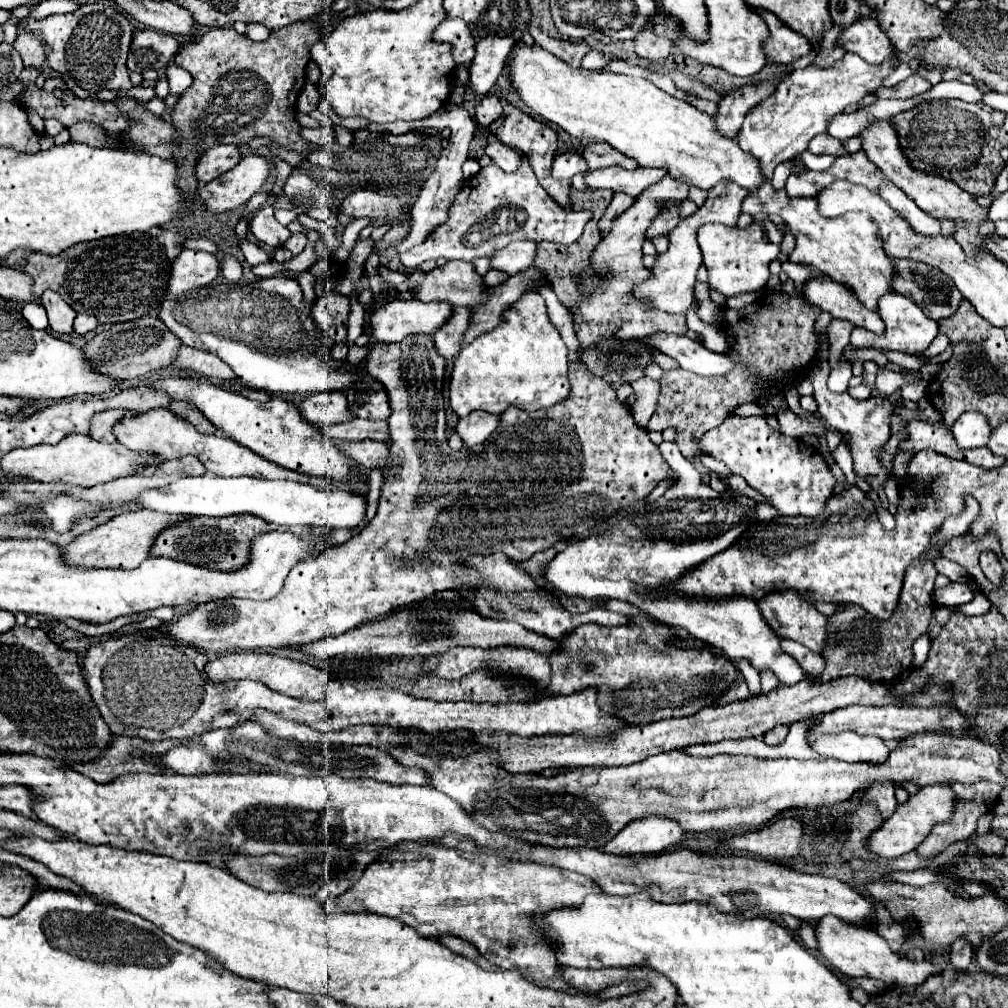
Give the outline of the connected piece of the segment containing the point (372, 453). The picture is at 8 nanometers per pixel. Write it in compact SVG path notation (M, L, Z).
M332 439L332 443L344 451L354 463L360 463L366 469L386 469L388 461L388 445L374 441L374 439L360 439L360 441L340 441Z

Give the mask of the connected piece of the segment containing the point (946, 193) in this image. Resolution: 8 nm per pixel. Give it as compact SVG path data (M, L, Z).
M880 121L880 125L872 125L872 127L874 129L866 129L864 133L860 133L864 153L892 183L896 183L908 197L912 197L912 201L922 211L926 211L930 217L936 217L936 219L952 219L952 221L964 221L964 223L982 223L982 221L986 221L988 209L980 207L970 193L962 191L952 181L920 173L920 171L916 171L908 165L908 161L904 159L904 153L900 151L896 131L890 127L888 121Z

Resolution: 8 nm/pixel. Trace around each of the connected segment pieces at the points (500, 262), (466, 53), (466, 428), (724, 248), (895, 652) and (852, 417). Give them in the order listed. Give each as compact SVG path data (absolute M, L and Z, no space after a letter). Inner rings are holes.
M514 241L504 249L496 249L496 253L492 255L492 267L498 271L506 271L510 275L520 273L532 265L534 251L534 241Z
M444 19L434 31L434 39L448 41L452 45L454 61L472 61L476 41L474 41L474 37L464 21Z
M476 411L476 413L470 413L468 417L462 417L456 425L456 431L462 437L466 447L474 447L484 443L498 423L500 423L500 415Z
M754 221L746 229L726 227L726 225L704 225L698 229L698 243L702 249L704 265L708 269L710 287L718 293L732 297L746 291L758 291L768 283L770 263L780 253L780 241L784 231L778 229L772 221Z
M914 561L906 569L898 609L886 621L870 617L860 607L840 605L840 611L828 619L828 645L822 653L826 669L820 681L830 681L842 675L872 677L876 681L882 681L898 677L904 671L908 671L912 665L912 643L930 629L932 611L936 607L936 603L932 601L936 575L938 571L930 561Z
M826 360L815 363L808 373L808 377L813 385L813 396L816 399L816 405L818 405L818 415L824 419L824 423L830 429L836 429L838 433L846 433L848 435L850 453L854 457L854 471L860 477L866 477L866 475L874 477L874 479L870 479L870 487L880 495L880 501L886 507L888 499L886 499L882 487L884 487L884 483L888 479L888 471L884 467L880 467L878 453L888 443L888 437L890 437L890 417L892 417L892 409L894 407L884 397L870 397L870 399L864 399L864 401L858 401L858 399L850 397L848 391L832 393L827 386L830 371L829 362Z

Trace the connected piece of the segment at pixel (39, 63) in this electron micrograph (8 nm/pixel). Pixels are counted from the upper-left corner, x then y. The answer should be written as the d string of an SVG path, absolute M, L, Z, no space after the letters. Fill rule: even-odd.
M20 33L12 47L20 53L26 67L40 69L46 79L62 79L60 73L48 69L48 61L44 61L44 45L40 41L40 33Z

